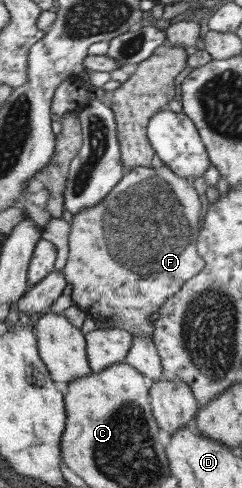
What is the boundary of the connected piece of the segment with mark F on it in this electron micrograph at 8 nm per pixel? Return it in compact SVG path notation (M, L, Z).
M164 164L158 169L134 167L123 173L104 198L72 216L67 237L68 258L61 271L73 304L86 315L94 314L90 310L90 300L96 302L92 292L100 290L100 294L104 294L104 290L110 290L110 310L114 308L114 302L118 306L122 302L122 312L104 312L107 327L126 329L132 337L151 335L154 326L151 325L150 314L157 312L166 298L204 267L204 261L194 248L194 216L198 214L198 208L200 202L194 194L191 180L176 175Z

